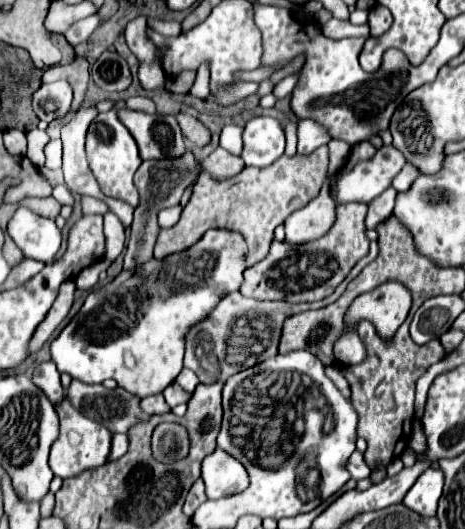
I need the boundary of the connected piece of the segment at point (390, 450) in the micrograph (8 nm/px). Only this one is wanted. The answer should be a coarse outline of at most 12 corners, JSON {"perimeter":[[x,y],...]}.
{"perimeter":[[411,318],[391,342],[359,322],[363,364],[343,368],[371,480],[408,447],[415,382],[445,357]]}

